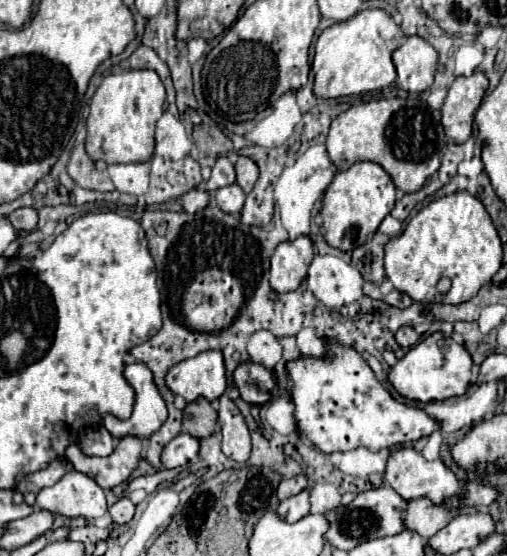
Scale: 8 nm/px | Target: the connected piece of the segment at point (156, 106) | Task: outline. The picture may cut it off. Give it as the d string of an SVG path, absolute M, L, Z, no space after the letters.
M125 70L103 78L91 100L85 150L93 160L107 164L145 162L155 150L155 124L163 114L165 88L153 70Z

